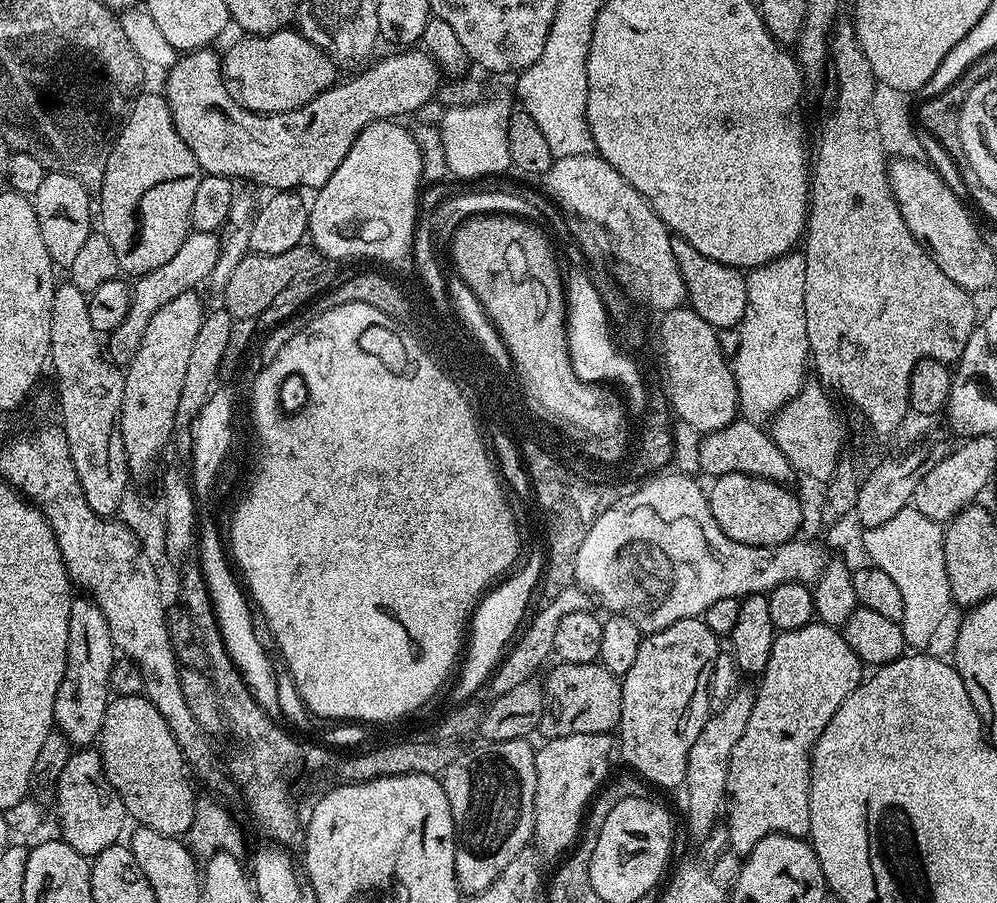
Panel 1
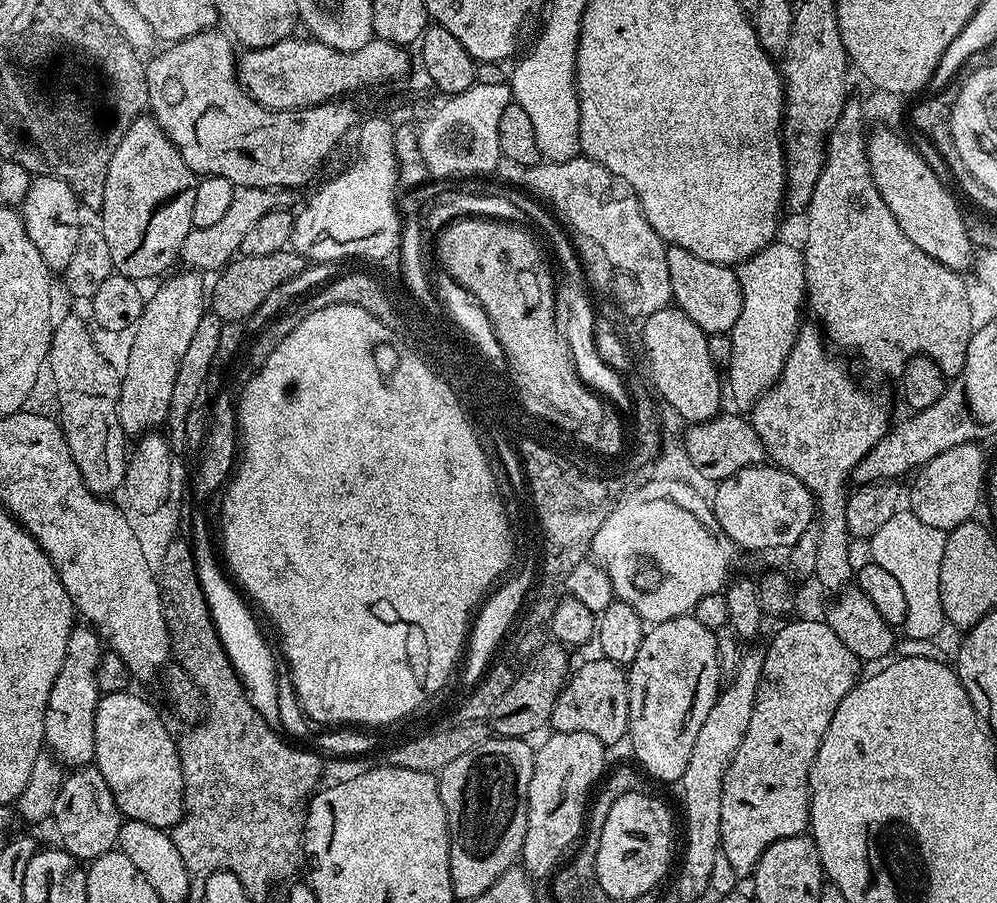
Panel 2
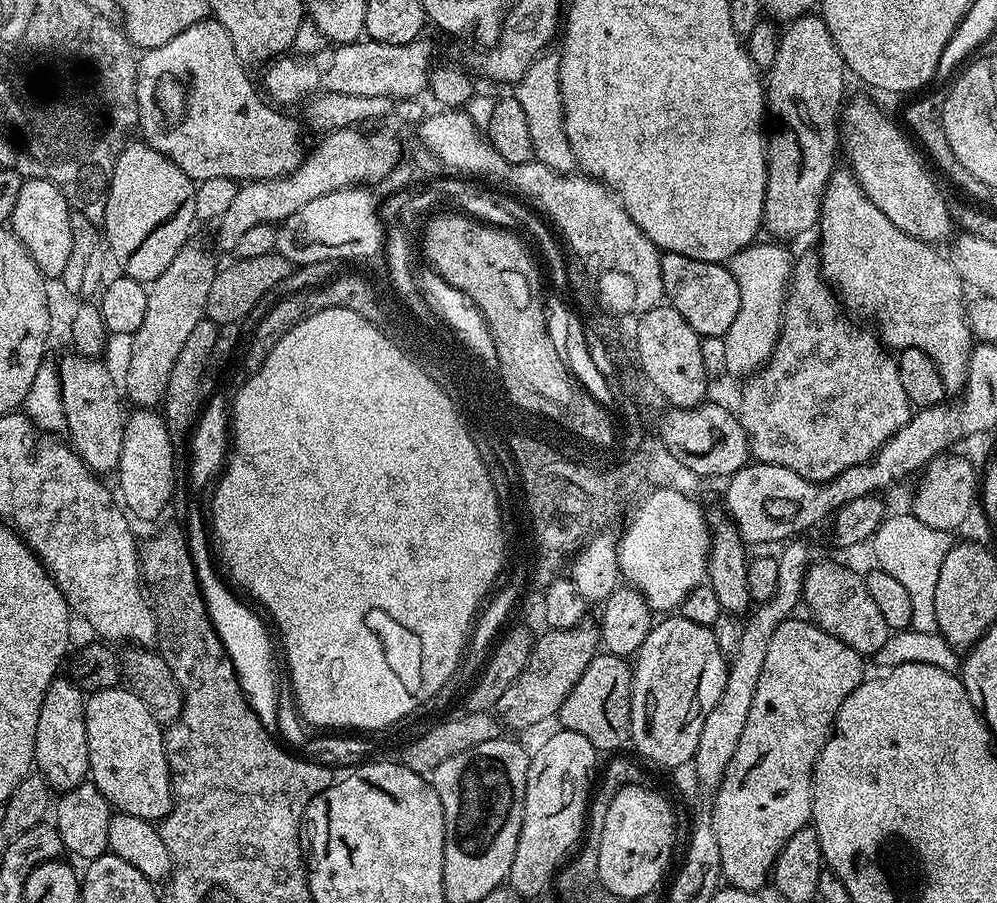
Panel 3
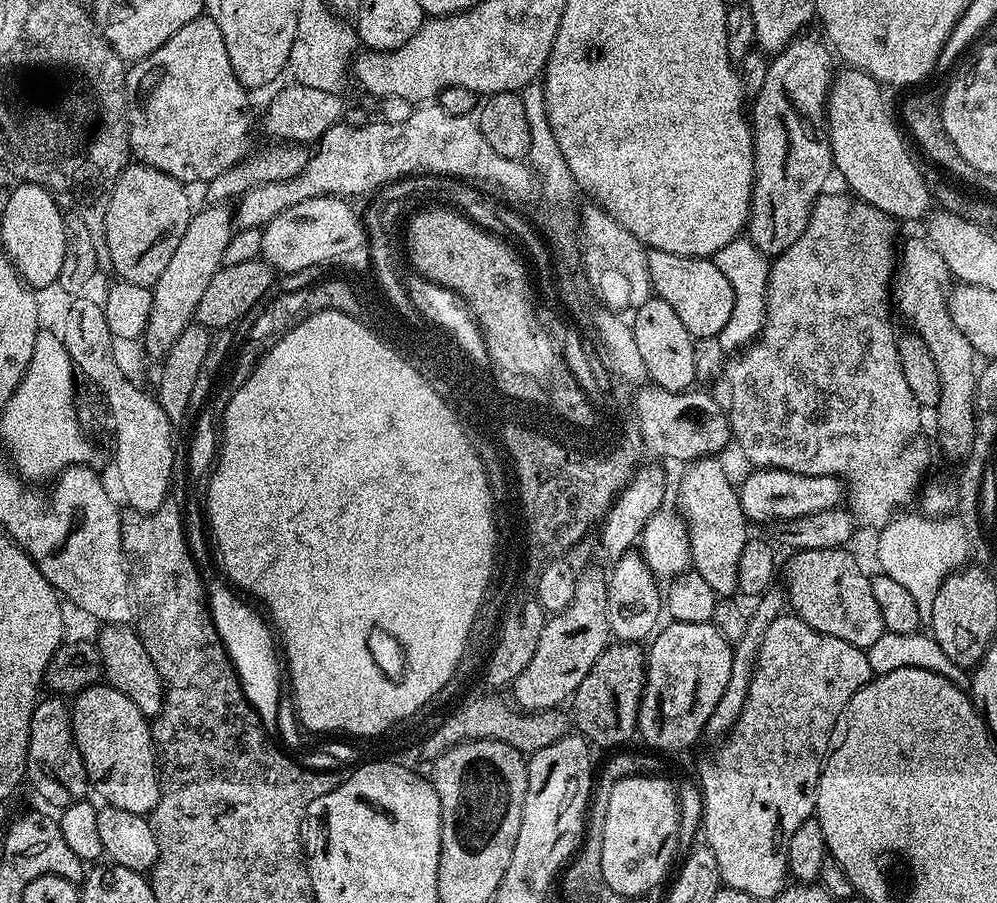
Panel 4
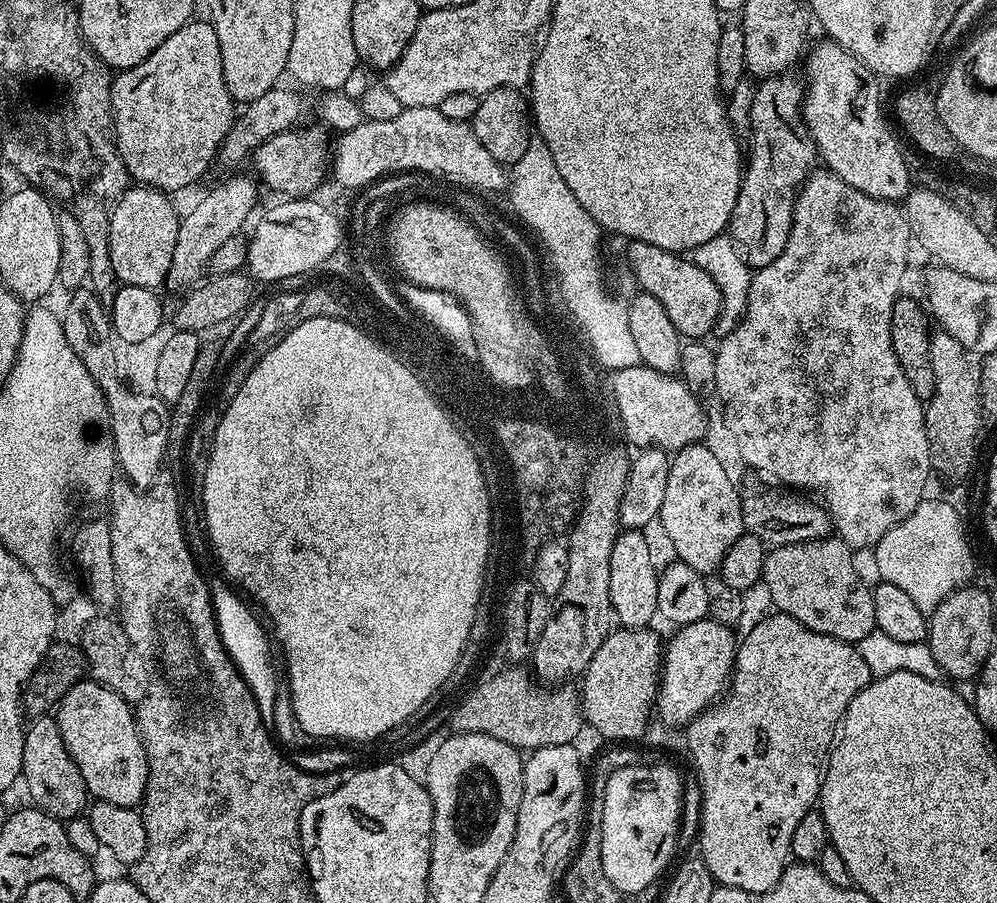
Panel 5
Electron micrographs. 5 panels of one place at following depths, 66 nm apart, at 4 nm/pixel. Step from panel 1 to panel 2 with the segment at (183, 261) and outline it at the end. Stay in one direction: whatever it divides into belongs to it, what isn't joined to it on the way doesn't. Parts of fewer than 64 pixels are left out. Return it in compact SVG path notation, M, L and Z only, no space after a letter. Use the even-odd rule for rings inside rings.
M236 188L232 193L230 210L226 210L226 215L219 222L214 222L214 226L192 227L190 234L186 234L179 259L185 260L189 269L204 274L208 274L211 268L223 269L239 253L242 234L246 234L246 230L250 230L250 226L254 226L262 214L273 212L276 208L291 209L292 196L293 193L286 188Z

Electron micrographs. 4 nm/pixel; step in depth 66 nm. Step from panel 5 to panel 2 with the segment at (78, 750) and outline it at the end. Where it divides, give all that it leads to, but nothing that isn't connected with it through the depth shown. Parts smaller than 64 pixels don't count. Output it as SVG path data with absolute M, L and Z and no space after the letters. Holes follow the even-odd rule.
M132 690L103 693L94 714L94 754L94 766L106 778L121 817L165 830L172 829L184 817L184 779L178 744L150 701L135 696Z

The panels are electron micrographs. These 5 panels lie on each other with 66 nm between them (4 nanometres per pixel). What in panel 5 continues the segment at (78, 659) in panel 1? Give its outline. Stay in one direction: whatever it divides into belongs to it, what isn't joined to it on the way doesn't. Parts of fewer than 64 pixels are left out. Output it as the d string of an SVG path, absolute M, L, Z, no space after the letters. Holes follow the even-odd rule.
M51 715L35 717L27 725L22 750L22 784L28 787L35 807L65 822L75 820L90 803L82 770L78 770L74 758L70 758L66 742L62 742L62 734Z

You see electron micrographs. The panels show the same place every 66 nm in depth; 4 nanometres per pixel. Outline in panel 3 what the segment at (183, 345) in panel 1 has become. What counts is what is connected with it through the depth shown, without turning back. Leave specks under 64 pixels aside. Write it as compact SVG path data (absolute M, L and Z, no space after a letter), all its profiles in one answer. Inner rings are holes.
M189 242L174 254L174 262L158 274L158 278L151 281L146 298L146 318L142 318L142 326L133 332L130 337L132 343L132 353L128 356L128 369L124 372L124 384L122 380L122 392L137 409L155 409L163 401L166 394L166 382L170 380L170 370L174 367L174 361L182 351L182 345L186 343L186 337L194 331L194 326L205 319L206 298L210 294L210 286L214 282L218 264L215 264L195 242Z

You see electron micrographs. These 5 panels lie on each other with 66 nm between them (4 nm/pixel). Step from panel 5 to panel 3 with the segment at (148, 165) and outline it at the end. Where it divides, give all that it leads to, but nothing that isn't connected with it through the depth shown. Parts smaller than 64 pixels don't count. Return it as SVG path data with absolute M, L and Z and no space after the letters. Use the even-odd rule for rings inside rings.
M205 18L194 22L194 26L182 30L182 34L170 38L170 42L166 42L157 48L147 49L139 57L136 65L136 106L140 110L138 128L139 131L144 131L142 133L143 139L154 150L158 150L164 156L170 157L182 170L182 174L186 174L194 182L199 182L206 178L230 178L237 182L247 182L249 180L269 180L270 178L278 178L279 176L290 174L304 161L306 155L304 140L300 137L300 124L296 120L291 120L284 113L287 111L277 110L273 107L261 95L258 88L258 93L256 93L256 88L252 85L252 80L248 77L248 72L249 69L241 64L238 54L234 54L234 42L230 42L230 34L226 34L226 26L222 26L214 18Z

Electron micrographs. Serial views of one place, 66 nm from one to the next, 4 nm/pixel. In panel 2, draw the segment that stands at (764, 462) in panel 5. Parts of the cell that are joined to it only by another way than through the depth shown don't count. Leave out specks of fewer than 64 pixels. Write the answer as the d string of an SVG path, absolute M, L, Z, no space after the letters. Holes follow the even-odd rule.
M805 323L803 327L801 327L800 332L796 336L794 346L786 358L786 366L782 370L780 377L776 380L776 385L756 399L756 405L750 409L750 419L754 430L758 434L758 438L762 438L762 446L764 447L767 459L771 461L775 467L785 468L787 472L794 474L794 478L801 480L806 487L815 493L819 502L835 504L835 502L841 499L842 494L840 494L840 491L844 488L844 480L846 484L846 481L851 477L852 467L890 431L890 423L888 424L888 420L890 420L890 410L880 410L881 401L877 397L872 397L871 394L831 356L833 353L826 347L826 340L822 335L821 329L817 327L815 323L812 324Z

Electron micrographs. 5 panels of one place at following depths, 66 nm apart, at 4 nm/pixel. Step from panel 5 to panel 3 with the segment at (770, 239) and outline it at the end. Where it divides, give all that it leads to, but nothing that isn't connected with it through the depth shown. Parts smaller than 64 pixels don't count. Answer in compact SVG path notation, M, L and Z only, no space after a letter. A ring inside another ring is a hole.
M805 14L797 16L795 20L787 25L788 29L780 32L780 41L778 42L778 54L774 54L774 62L766 69L766 116L770 121L770 127L766 132L768 142L768 173L766 174L766 198L764 199L764 223L762 225L765 233L769 232L769 237L777 241L787 241L787 236L800 236L803 232L808 232L817 227L820 219L820 200L824 197L824 188L828 184L833 172L837 171L836 152L838 156L838 121L842 116L842 105L845 103L844 96L844 76L846 69L844 59L826 26L826 22L819 14Z

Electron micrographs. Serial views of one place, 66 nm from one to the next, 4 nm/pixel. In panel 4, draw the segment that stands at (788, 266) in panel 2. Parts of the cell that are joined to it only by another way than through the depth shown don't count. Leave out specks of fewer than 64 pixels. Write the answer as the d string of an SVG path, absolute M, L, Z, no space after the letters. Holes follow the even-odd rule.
M737 238L722 246L722 250L716 252L714 259L718 270L726 274L727 281L734 288L734 310L730 310L730 322L722 326L719 340L726 354L735 354L747 348L764 328L770 260L769 257L762 255L747 238Z

